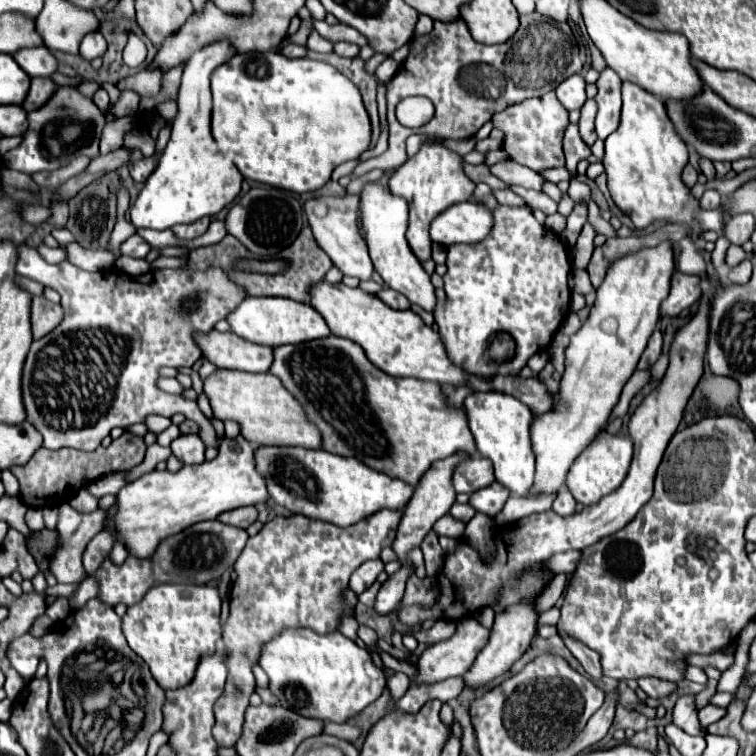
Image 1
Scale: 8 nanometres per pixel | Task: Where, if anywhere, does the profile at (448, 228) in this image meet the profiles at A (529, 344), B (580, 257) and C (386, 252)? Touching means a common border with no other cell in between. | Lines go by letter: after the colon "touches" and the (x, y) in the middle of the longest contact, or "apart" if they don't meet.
A: touches (482, 239)
B: apart
C: apart

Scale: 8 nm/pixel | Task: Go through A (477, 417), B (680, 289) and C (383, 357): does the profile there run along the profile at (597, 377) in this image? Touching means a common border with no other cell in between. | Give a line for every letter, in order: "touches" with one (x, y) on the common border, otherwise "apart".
A: touches (533, 456)
B: touches (667, 294)
C: touches (549, 410)

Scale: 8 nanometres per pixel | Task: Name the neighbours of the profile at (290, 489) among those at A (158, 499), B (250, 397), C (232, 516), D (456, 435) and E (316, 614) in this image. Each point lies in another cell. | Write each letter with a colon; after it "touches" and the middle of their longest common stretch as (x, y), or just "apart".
A: touches (260, 473)
B: touches (289, 445)
C: apart
D: touches (368, 466)
E: touches (341, 526)

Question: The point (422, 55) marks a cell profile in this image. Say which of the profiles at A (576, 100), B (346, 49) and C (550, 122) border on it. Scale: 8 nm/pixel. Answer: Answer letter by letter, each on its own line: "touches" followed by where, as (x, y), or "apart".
A: touches (563, 80)
B: apart
C: touches (521, 102)

